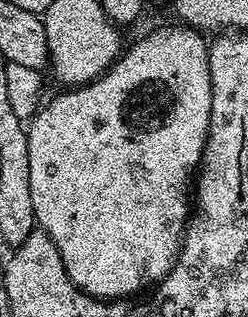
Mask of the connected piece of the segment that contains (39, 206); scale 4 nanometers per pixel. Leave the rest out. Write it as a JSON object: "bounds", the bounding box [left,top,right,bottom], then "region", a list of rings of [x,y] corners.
{"bounds":[27,23,212,299],"region":[[[183,23],[156,29],[145,37],[140,37],[132,46],[125,48],[112,66],[87,85],[60,91],[52,102],[41,104],[34,116],[27,122],[28,150],[30,151],[30,200],[34,202],[37,226],[47,233],[56,244],[58,255],[66,267],[66,275],[74,284],[92,297],[101,299],[128,299],[139,289],[147,290],[164,280],[165,275],[176,265],[180,246],[184,244],[184,230],[190,216],[190,190],[194,185],[200,161],[204,158],[204,148],[210,127],[212,110],[212,84],[210,83],[209,42],[199,29]]]}

